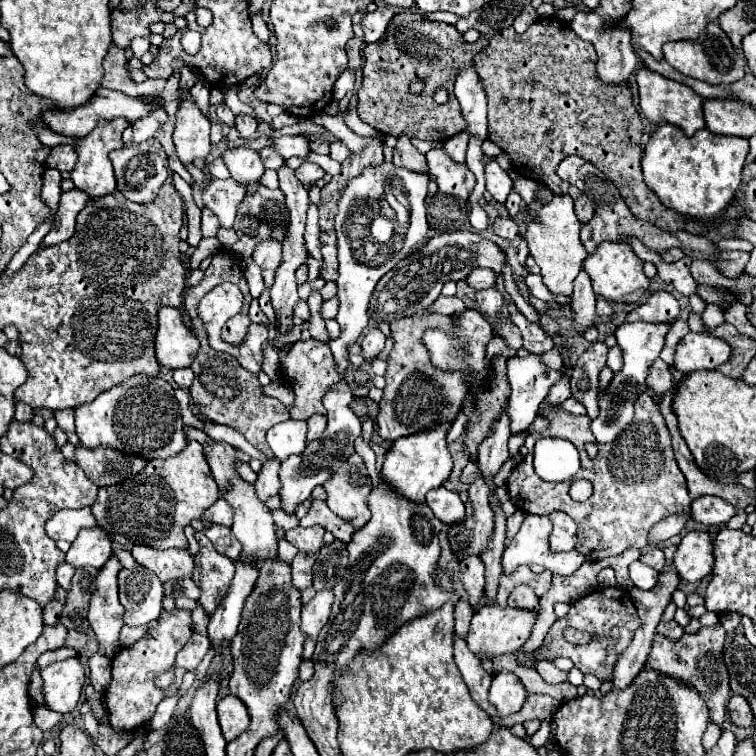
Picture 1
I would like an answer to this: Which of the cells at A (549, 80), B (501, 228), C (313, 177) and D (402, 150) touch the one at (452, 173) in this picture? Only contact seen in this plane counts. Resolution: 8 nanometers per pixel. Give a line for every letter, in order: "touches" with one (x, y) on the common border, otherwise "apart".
A: apart
B: apart
C: apart
D: touches (427, 163)

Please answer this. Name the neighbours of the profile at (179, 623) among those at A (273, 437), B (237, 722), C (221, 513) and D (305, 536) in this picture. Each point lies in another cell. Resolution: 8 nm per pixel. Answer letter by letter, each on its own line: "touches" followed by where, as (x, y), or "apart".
A: apart
B: apart
C: apart
D: apart

